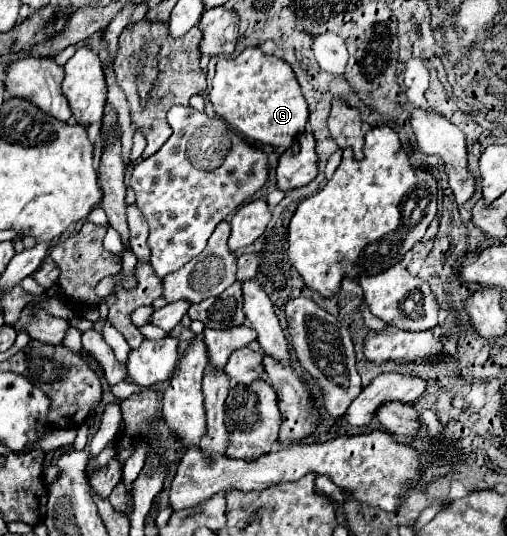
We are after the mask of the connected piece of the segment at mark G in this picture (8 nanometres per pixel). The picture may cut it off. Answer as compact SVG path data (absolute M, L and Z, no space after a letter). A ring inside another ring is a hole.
M247 47L231 61L221 59L217 63L209 101L213 103L215 113L231 127L241 131L245 139L271 145L277 151L299 151L295 137L297 133L305 131L309 111L293 69L283 59L265 55L259 47Z

